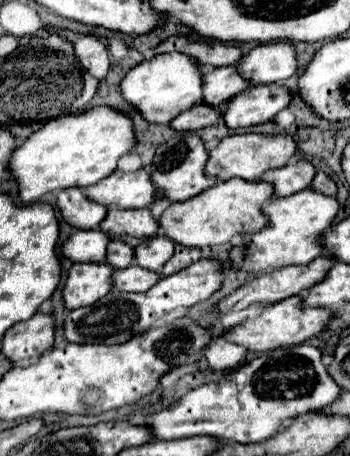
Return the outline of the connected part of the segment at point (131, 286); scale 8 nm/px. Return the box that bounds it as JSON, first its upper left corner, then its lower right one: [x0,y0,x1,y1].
[113,264,163,292]

